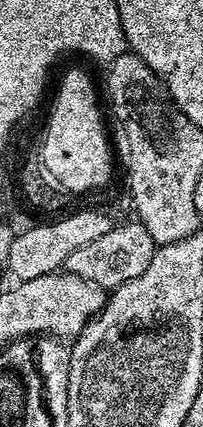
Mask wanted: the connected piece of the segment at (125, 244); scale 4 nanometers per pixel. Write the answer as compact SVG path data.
M131 219L113 224L106 235L98 235L94 243L74 251L70 259L66 259L62 266L63 272L73 273L105 291L118 288L122 283L130 283L130 279L138 279L146 267L150 267L150 259L154 259L158 246L150 235L150 231L144 229L144 224L139 219Z

